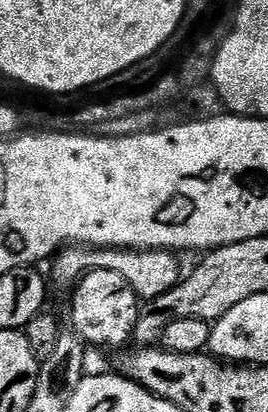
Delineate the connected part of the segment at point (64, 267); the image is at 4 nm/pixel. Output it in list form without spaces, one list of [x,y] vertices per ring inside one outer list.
[[[67,246],[54,257],[55,280],[59,284],[74,286],[94,268],[113,270],[121,274],[133,286],[140,301],[156,300],[161,294],[175,287],[180,279],[176,253],[170,250],[136,250],[133,248],[89,248],[86,246]]]

